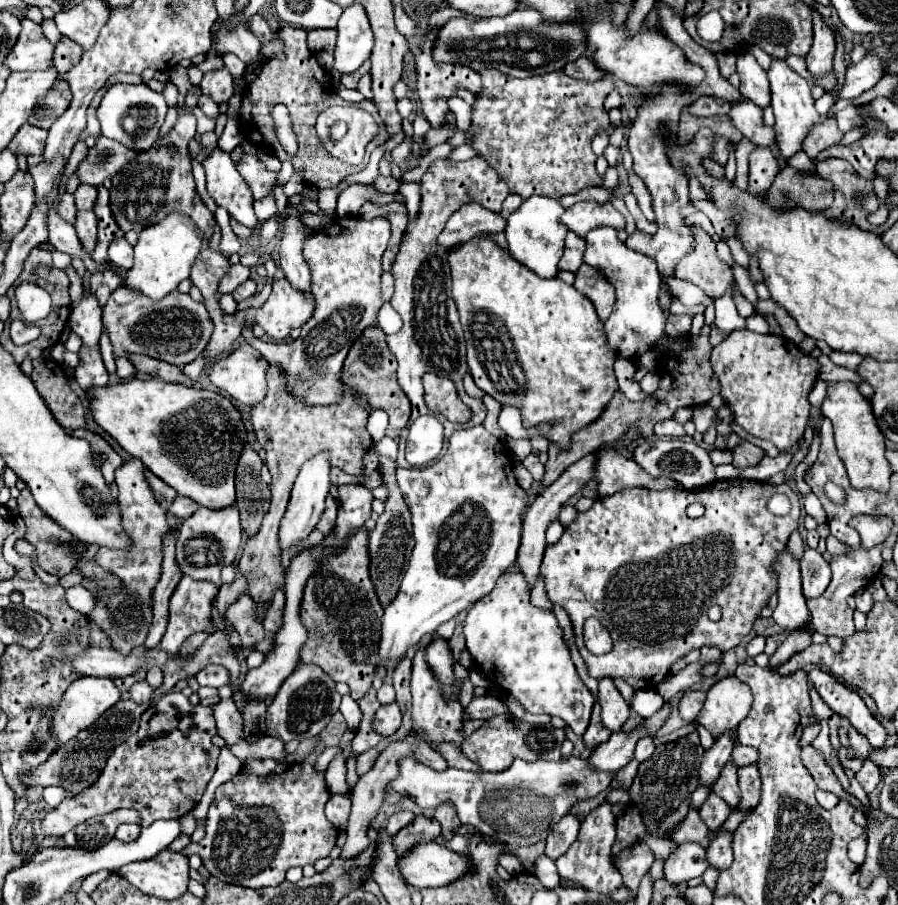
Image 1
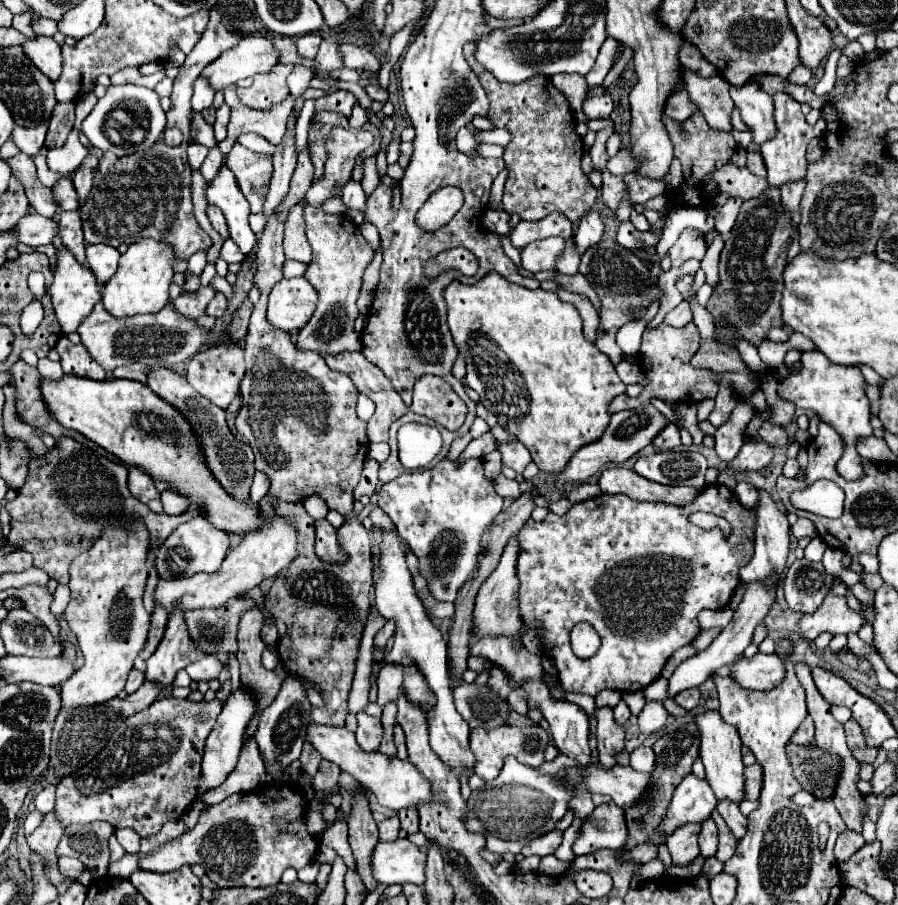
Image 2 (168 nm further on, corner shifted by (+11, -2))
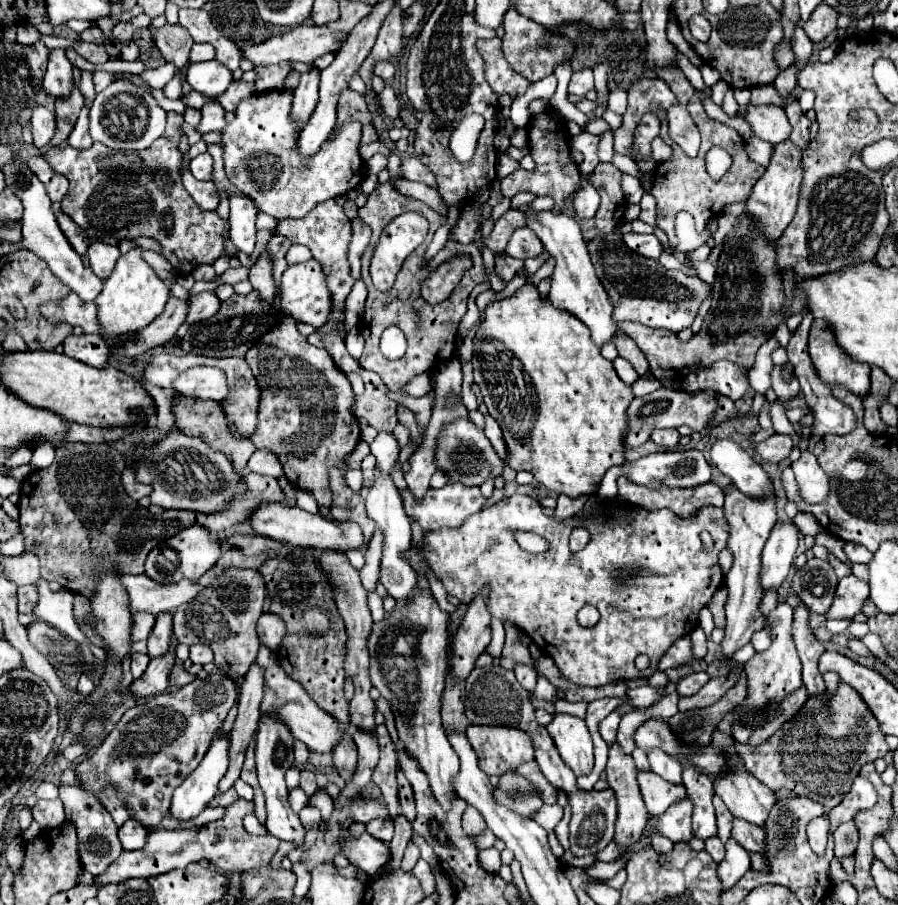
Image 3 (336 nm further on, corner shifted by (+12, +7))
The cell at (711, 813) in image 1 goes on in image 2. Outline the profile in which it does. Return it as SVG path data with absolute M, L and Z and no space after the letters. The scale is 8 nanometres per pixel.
M704 819L700 823L702 831L698 835L698 843L700 843L700 853L704 857L712 857L716 853L718 847L718 831L716 831L716 823L714 819Z

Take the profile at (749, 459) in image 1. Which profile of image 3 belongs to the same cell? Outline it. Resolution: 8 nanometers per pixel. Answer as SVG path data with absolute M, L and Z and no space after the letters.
M773 434L771 438L755 444L757 454L761 454L769 462L781 462L785 460L793 450L793 440L787 434Z

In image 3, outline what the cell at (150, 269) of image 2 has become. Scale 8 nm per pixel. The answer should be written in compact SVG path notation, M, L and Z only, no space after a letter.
M131 250L121 256L113 274L103 280L103 292L97 296L97 318L101 326L101 336L109 342L115 336L125 336L139 332L149 326L163 310L169 300L169 290L161 278L155 276L153 268L141 258L141 250Z

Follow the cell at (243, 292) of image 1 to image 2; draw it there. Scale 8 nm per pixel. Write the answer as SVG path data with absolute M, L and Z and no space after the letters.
M218 293L218 295L208 303L206 313L208 313L208 315L214 315L214 317L222 317L224 311L226 311L226 307L228 307L228 299L226 299L222 293Z

